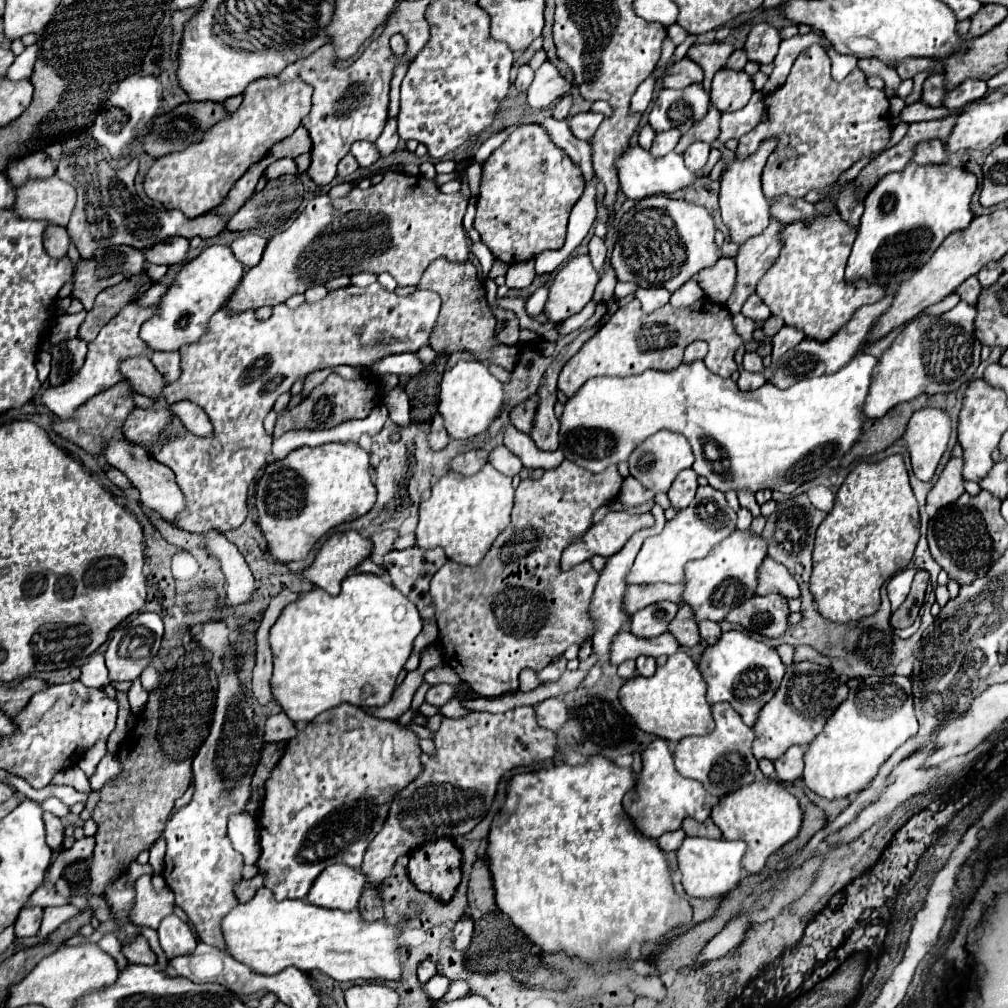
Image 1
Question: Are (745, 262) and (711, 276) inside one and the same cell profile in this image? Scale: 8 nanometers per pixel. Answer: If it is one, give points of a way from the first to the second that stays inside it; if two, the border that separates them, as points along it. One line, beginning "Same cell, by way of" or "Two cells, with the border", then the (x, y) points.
Two cells, with the border (723, 305), (724, 303), (726, 303), (728, 297), (730, 297), (732, 291), (734, 290), (737, 275), (735, 258)

